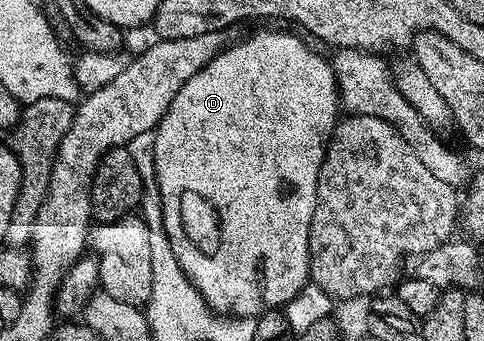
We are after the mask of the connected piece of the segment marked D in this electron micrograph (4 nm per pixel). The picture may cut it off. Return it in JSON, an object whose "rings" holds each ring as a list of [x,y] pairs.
{"rings":[[[260,29],[257,33],[242,38],[237,45],[229,44],[214,59],[210,59],[210,63],[206,63],[206,67],[198,71],[198,75],[186,79],[182,91],[174,95],[174,103],[170,103],[166,115],[154,130],[154,169],[162,199],[166,233],[174,247],[174,255],[178,255],[178,261],[182,263],[182,269],[214,313],[255,319],[269,309],[287,306],[310,281],[308,244],[310,223],[316,206],[316,184],[320,164],[324,162],[326,138],[336,128],[342,106],[331,60],[315,53],[307,45],[309,42],[303,36],[300,37],[295,37],[292,33],[275,33],[272,29]]]}

